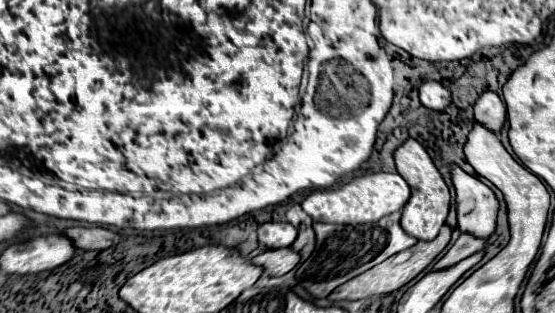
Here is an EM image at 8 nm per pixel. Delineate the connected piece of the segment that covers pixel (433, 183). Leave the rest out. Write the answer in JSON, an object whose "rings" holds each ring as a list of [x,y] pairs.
{"rings":[[[411,137],[395,151],[395,163],[397,163],[397,171],[401,173],[401,177],[411,187],[411,199],[403,207],[401,227],[405,229],[405,233],[409,233],[415,239],[431,241],[431,239],[437,237],[439,229],[445,225],[445,219],[449,215],[449,205],[451,205],[449,187],[443,181],[439,169],[433,165],[425,147]]]}

